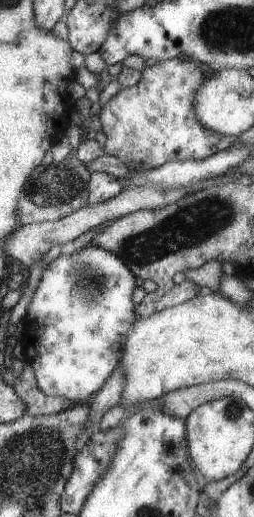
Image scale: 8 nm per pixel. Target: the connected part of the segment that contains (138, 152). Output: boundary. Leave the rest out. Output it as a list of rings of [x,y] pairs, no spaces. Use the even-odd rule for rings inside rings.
[[[173,57],[156,61],[151,67],[145,67],[141,74],[137,84],[119,89],[100,108],[98,118],[105,134],[103,155],[115,157],[131,171],[138,171],[152,169],[169,161],[199,160],[211,157],[212,154],[229,148],[234,142],[234,135],[213,132],[203,126],[194,115],[194,95],[204,82],[204,75],[196,64]]]

